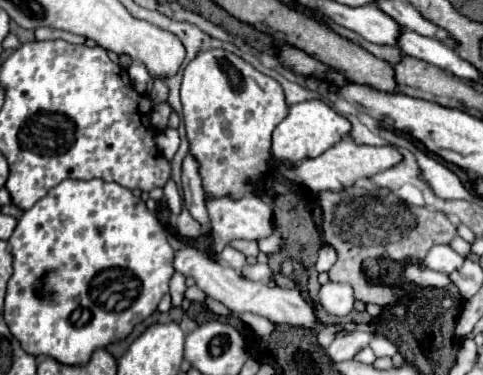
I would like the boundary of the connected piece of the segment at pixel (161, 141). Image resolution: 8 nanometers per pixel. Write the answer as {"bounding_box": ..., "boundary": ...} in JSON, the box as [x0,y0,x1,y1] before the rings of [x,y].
{"bounding_box":[155,127,180,161],"boundary":[[[168,127],[163,131],[155,135],[155,142],[161,154],[172,161],[180,145],[180,136],[177,129]]]}

